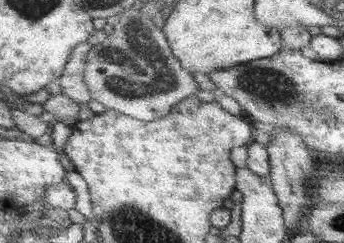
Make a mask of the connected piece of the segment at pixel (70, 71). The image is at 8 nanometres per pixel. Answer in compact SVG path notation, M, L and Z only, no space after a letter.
M88 42L77 46L66 66L66 72L59 79L60 83L64 85L64 94L79 103L94 100L90 84L86 82L86 67L88 67L88 57L90 57L92 48L94 45Z

